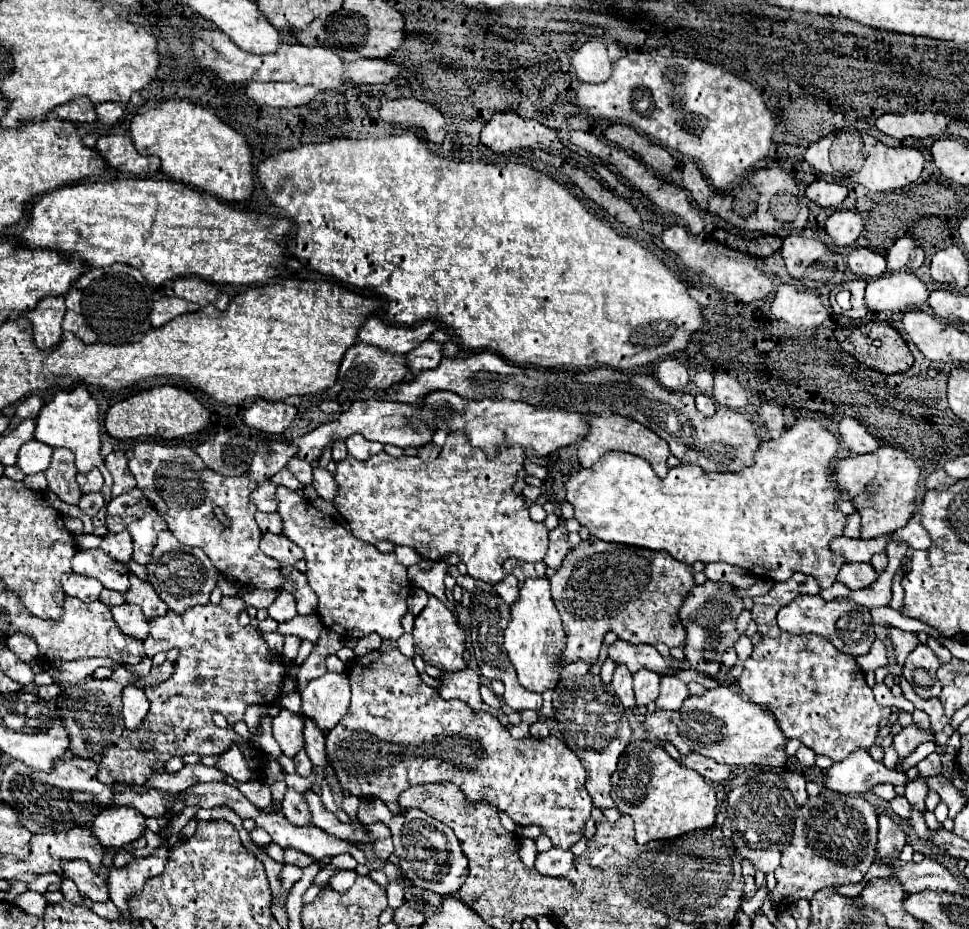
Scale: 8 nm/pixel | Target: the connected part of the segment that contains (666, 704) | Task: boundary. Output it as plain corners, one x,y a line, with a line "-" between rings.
665,675
665,677
661,677
661,695
657,697
657,707
677,711
689,695
691,693
687,689
687,683
683,683
677,677

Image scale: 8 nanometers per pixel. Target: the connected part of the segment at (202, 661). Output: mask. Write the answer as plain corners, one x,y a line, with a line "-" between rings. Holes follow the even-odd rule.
223,597
219,605
195,605
193,609
187,609
183,615
168,611
166,615
156,617
149,622
149,639
143,643
147,657
153,657
159,652
167,652
170,649
179,649
179,659
177,659
177,671
173,677
163,681
155,687
145,687
145,695
150,702
149,715
145,717
141,729
137,731
125,731
115,745
109,747
105,753
103,761
99,763
99,781
105,785
115,785
115,783
127,783
127,785
145,785
145,781
153,773
161,773
163,765
173,755
187,755
187,753
197,753
197,755
221,755
229,751
233,745
241,745
241,751
245,753
251,769
253,769
253,779
263,781
261,765
265,763
263,753
257,753
251,745
251,741
239,737
233,729
237,721
243,721
247,705
273,705
281,699
281,687
285,679
285,661
283,655
271,651
267,643
261,639
261,633
247,625
239,625
239,613
245,609
243,599
239,597
-
197,677
203,677
203,683
195,683
-
221,713
227,719
227,727
219,729
213,723
213,715
-
145,741
151,741
151,749
145,747

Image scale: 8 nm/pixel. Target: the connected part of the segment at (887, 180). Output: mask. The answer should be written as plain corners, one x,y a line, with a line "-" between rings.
865,137
865,161
863,161
861,169
857,169
857,173
853,173
853,177
849,177
849,183
859,183
859,185
867,187
869,191
899,189
899,187
905,187
905,185
917,181
923,171
923,165
925,165
925,157
915,147
893,149
873,137

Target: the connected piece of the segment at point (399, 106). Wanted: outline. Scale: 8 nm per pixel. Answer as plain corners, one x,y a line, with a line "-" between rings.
401,97
395,101
385,101
379,109
379,117
387,123
417,125
427,133
427,139
437,145
445,141
449,127
451,127
449,117
443,117
439,109
415,97

